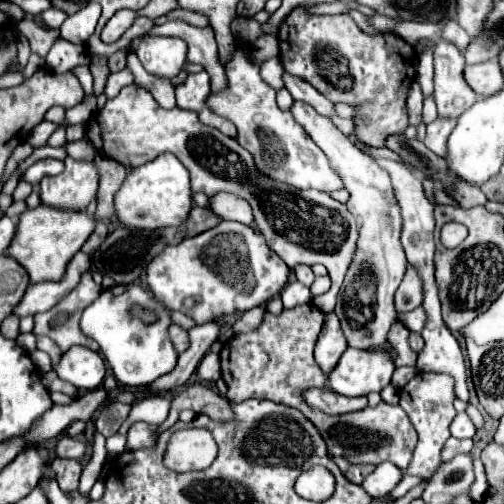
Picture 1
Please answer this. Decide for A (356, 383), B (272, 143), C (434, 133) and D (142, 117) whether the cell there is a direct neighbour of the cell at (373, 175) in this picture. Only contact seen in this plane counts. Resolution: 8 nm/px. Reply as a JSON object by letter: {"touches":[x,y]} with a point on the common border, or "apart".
{"A":{"touches":[366,350]},"B":{"touches":[318,147]},"C":"apart","D":{"touches":[353,253]}}

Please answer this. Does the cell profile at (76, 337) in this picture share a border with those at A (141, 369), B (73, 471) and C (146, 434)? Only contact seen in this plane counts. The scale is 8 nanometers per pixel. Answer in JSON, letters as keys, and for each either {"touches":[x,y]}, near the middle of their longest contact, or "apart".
{"A":{"touches":[80,326]},"B":"apart","C":"apart"}

